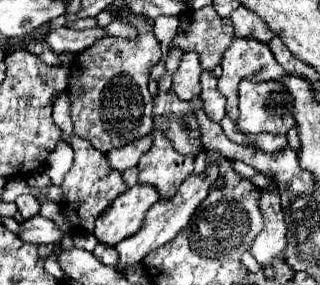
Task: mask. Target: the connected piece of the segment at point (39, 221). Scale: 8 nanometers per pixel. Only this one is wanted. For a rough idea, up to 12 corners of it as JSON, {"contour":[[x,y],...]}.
{"contour":[[45,217],[23,221],[17,235],[35,245],[59,243],[65,233]]}

